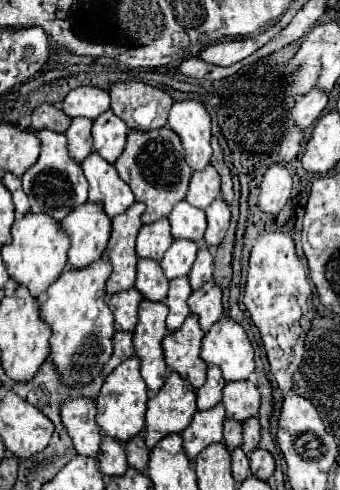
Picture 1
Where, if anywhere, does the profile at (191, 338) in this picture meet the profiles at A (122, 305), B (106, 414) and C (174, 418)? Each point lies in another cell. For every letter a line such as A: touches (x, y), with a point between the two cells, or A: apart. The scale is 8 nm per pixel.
A: apart
B: apart
C: touches (184, 379)

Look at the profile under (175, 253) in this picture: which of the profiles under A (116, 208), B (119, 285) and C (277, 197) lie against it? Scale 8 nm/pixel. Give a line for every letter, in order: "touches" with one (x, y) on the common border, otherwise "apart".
A: apart
B: apart
C: apart

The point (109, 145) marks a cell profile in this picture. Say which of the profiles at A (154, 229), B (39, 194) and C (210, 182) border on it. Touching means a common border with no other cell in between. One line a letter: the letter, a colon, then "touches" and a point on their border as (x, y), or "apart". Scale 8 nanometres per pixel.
A: apart
B: apart
C: apart

